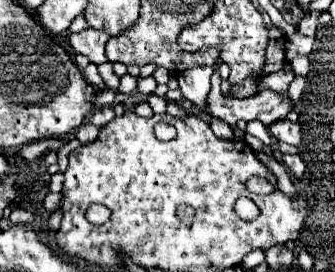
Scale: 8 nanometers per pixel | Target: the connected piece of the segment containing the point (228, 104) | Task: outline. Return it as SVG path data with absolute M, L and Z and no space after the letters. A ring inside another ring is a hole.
M219 71L211 75L211 93L207 101L207 113L227 121L234 128L235 139L245 138L245 133L237 127L239 119L261 121L263 125L285 119L293 111L293 101L287 93L277 93L265 89L249 99L227 99L219 89Z

